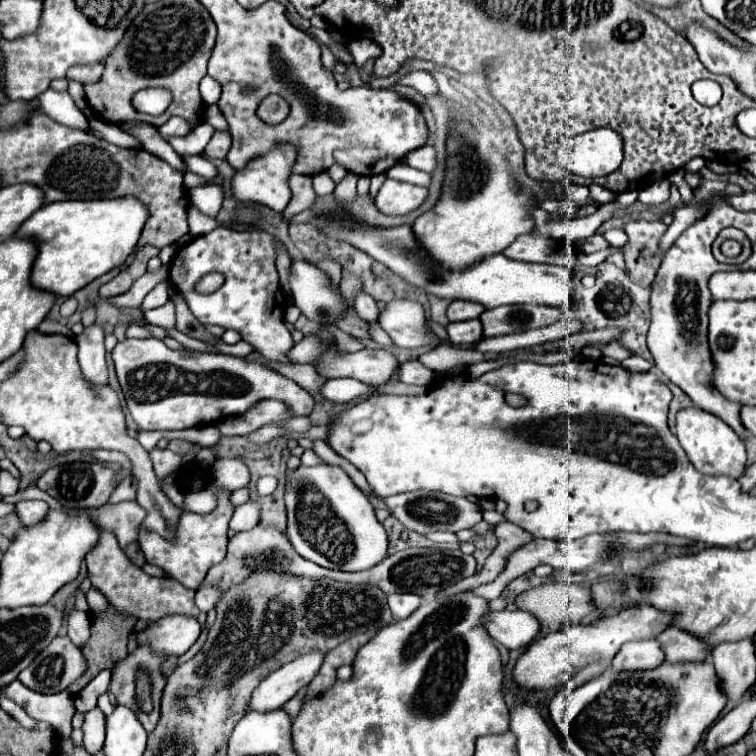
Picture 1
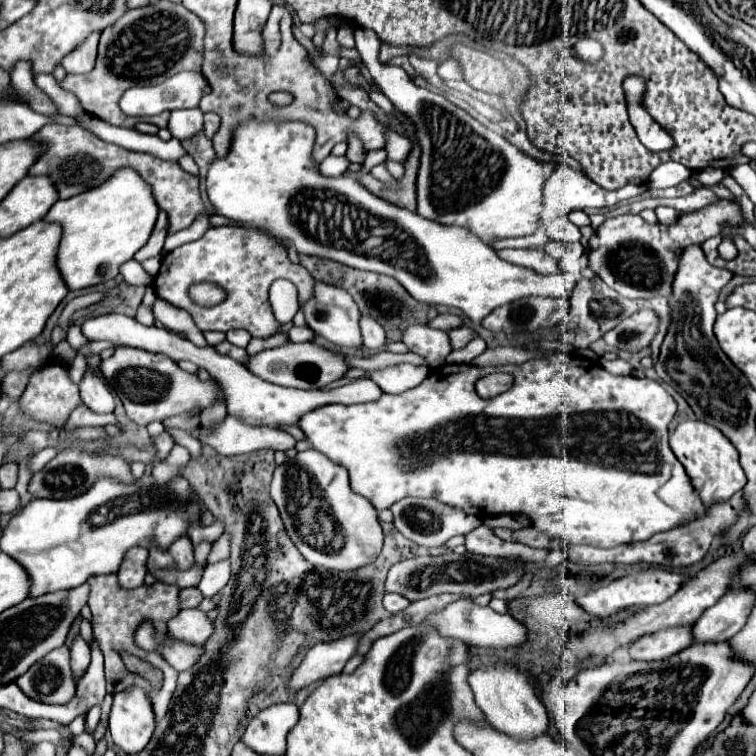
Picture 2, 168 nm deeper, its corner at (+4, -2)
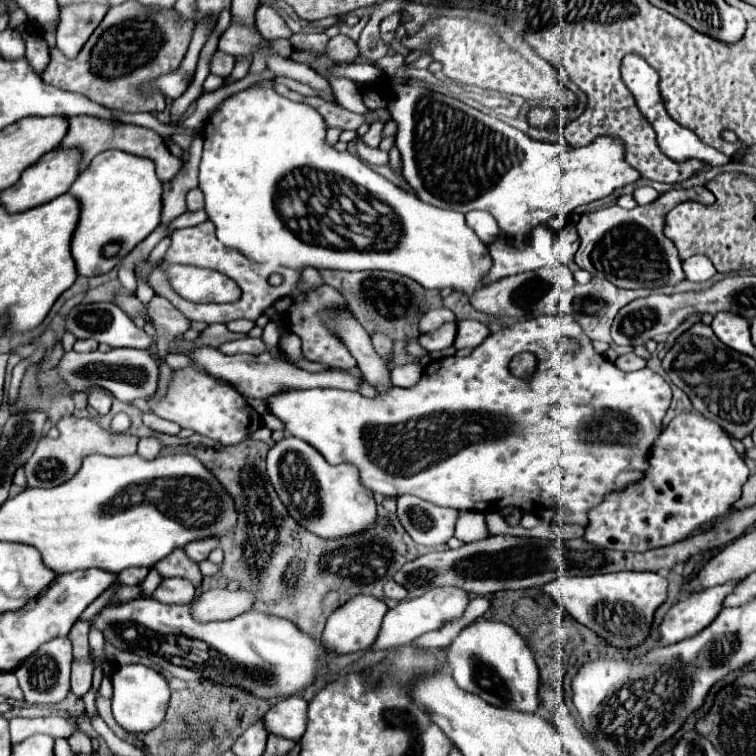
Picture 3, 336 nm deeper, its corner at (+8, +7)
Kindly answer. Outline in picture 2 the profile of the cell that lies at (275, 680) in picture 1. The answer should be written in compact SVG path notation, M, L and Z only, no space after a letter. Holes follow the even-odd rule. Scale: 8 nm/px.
M350 634L350 638L338 638L334 642L320 642L308 650L304 662L294 670L288 688L300 690L316 680L340 674L346 662L356 654L362 634Z

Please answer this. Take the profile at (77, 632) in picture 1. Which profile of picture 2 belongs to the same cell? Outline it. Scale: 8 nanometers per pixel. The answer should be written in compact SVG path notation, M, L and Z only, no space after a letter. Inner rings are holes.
M78 636L74 640L70 652L72 652L72 674L74 674L74 680L78 682L90 666L90 646L84 642L82 636Z

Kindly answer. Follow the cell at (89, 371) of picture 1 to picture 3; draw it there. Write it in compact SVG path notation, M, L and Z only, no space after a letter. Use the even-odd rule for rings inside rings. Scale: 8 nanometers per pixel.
M92 387L88 393L88 405L94 407L100 415L106 415L112 405L112 395L102 387Z

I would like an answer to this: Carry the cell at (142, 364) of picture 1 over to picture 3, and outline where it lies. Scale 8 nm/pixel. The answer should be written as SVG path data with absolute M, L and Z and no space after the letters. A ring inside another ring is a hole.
M110 349L108 353L68 351L64 353L58 371L60 377L74 391L88 391L90 387L98 385L108 389L116 399L124 403L134 403L136 399L150 399L156 393L156 385L158 385L158 361L154 353L150 353L148 349Z

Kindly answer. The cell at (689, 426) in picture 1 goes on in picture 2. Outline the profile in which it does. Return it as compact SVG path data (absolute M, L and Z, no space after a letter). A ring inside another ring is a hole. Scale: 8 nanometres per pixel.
M700 420L682 422L670 436L670 448L688 472L688 478L706 508L726 502L732 494L746 486L746 474L738 462L738 450L734 450L732 442L714 426Z

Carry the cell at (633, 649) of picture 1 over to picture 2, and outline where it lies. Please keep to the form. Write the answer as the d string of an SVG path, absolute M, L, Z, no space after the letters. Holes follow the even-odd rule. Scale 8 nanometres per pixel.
M686 624L638 638L630 644L630 656L634 660L662 660L678 654L678 650L684 650L690 644L694 644L692 624Z

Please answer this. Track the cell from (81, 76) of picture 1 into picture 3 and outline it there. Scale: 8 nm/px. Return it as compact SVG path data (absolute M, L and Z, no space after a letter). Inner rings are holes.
M66 5L66 9L60 13L56 47L68 59L74 59L88 41L90 33L100 25L106 11L108 9L102 5Z

